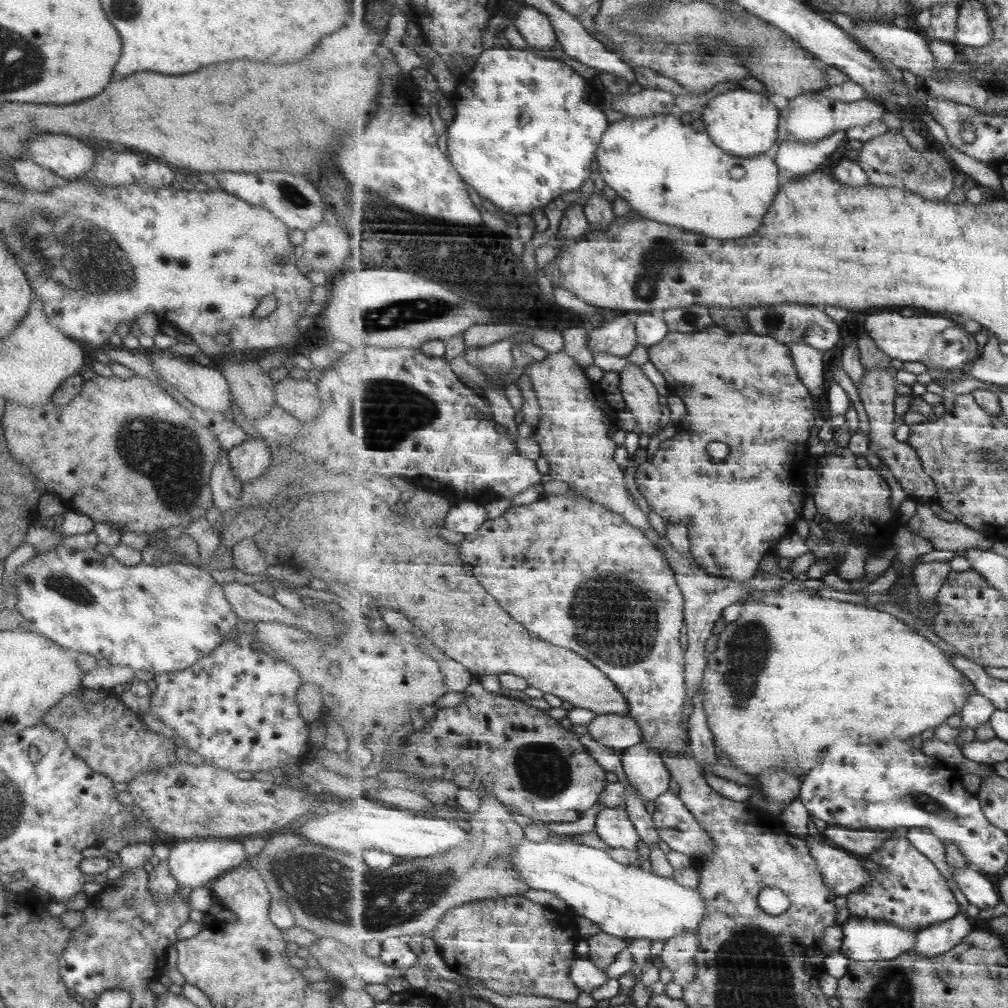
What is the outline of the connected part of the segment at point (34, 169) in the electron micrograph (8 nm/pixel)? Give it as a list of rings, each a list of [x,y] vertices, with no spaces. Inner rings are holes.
[[[14,159],[11,166],[15,171],[17,182],[24,186],[25,190],[47,192],[62,183],[60,177],[52,170],[31,160]]]

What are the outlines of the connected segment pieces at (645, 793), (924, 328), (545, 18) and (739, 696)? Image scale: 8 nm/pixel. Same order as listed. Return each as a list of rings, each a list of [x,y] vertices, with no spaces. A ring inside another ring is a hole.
[[[640,743],[621,753],[621,760],[629,782],[646,800],[657,802],[658,798],[672,791],[673,774],[656,749]]]
[[[882,310],[876,314],[870,314],[865,321],[865,330],[878,346],[892,358],[897,358],[904,363],[925,362],[928,360],[928,352],[934,346],[934,338],[949,328],[956,328],[955,320],[938,318],[938,316],[922,315],[917,312],[913,317],[906,318],[897,310]]]
[[[527,4],[517,12],[516,26],[525,40],[542,50],[554,50],[559,41],[553,19],[544,11]]]
[[[811,590],[782,591],[763,601],[748,601],[742,609],[739,620],[729,624],[724,630],[718,642],[718,649],[714,654],[709,655],[704,687],[706,688],[704,708],[708,715],[708,725],[716,735],[717,749],[725,752],[737,768],[755,777],[769,770],[789,770],[791,774],[795,774],[804,782],[806,776],[812,778],[812,769],[816,768],[820,762],[820,755],[824,754],[828,746],[851,744],[852,741],[869,745],[895,738],[908,741],[912,736],[922,734],[926,730],[936,730],[944,722],[947,723],[952,715],[962,715],[968,700],[979,693],[974,684],[968,685],[964,682],[965,678],[968,679],[958,667],[954,666],[954,659],[946,651],[941,650],[894,614],[874,609],[874,606],[870,605],[850,604],[850,602],[832,598],[822,598]]]

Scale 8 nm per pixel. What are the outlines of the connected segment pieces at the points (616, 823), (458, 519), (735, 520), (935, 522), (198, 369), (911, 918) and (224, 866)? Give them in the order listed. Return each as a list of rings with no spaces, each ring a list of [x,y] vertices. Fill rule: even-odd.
[[[605,806],[598,815],[596,830],[612,849],[640,850],[641,834],[628,809]]]
[[[465,500],[452,507],[447,518],[447,528],[464,535],[477,533],[488,521],[485,503]]]
[[[713,325],[701,333],[690,334],[670,331],[667,337],[660,343],[649,347],[651,352],[651,362],[661,371],[668,380],[671,394],[679,396],[687,404],[689,415],[678,426],[677,434],[671,439],[666,439],[660,444],[659,451],[644,465],[638,466],[636,472],[637,484],[648,500],[650,506],[664,518],[665,523],[678,523],[687,525],[691,531],[692,552],[706,570],[712,574],[731,578],[739,581],[749,581],[759,573],[759,564],[762,564],[764,556],[773,554],[779,546],[781,540],[794,530],[796,520],[802,516],[806,500],[810,495],[810,490],[806,480],[806,472],[809,471],[811,461],[810,438],[812,438],[812,428],[817,424],[817,407],[819,403],[811,393],[810,387],[801,379],[797,363],[793,357],[791,345],[780,342],[777,338],[756,334],[726,330],[722,326]],[[720,441],[732,447],[730,460],[722,466],[712,467],[712,458],[708,454],[707,448],[711,442]]]
[[[930,498],[918,503],[917,513],[908,521],[907,526],[929,540],[938,550],[993,550],[996,541],[986,533],[978,532],[960,520],[949,522],[934,514],[932,503],[936,501],[936,498]]]
[[[152,348],[148,356],[151,358],[155,369],[159,372],[160,378],[166,380],[168,388],[176,388],[194,406],[222,413],[226,412],[232,406],[234,400],[229,382],[220,371],[194,363],[194,361],[184,362],[184,360],[180,359],[180,355],[174,353],[172,350]]]
[[[906,833],[893,834],[880,850],[867,856],[883,866],[885,871],[876,873],[868,886],[847,897],[848,908],[853,917],[893,922],[904,930],[919,934],[932,926],[951,921],[960,914],[961,902],[957,894],[954,894],[949,879],[942,874],[937,863],[929,855],[925,855]]]
[[[196,838],[178,842],[170,849],[169,859],[166,860],[170,874],[176,879],[180,888],[184,886],[204,887],[212,881],[232,871],[237,866],[247,864],[249,857],[246,854],[245,846],[228,838]]]

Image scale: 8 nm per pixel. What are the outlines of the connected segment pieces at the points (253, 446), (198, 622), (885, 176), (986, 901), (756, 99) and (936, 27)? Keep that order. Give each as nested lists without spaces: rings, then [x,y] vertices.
[[[249,437],[246,442],[228,451],[228,462],[231,473],[244,485],[260,478],[271,466],[270,453],[266,439]]]
[[[63,546],[38,553],[34,558],[29,559],[17,568],[17,575],[15,576],[15,610],[29,622],[33,630],[55,642],[72,655],[88,653],[97,660],[105,658],[114,666],[128,666],[134,671],[143,670],[155,675],[191,668],[196,662],[212,654],[216,647],[225,640],[226,634],[232,628],[238,628],[241,624],[239,616],[234,612],[232,605],[224,596],[222,583],[216,582],[208,571],[190,561],[177,558],[162,566],[152,566],[142,562],[134,566],[126,566],[115,559],[112,553],[102,554],[95,548],[74,550]]]
[[[898,127],[865,143],[857,161],[868,173],[871,185],[912,191],[930,201],[947,201],[948,194],[956,186],[958,169],[952,160],[931,145],[926,147],[923,154],[918,152]]]
[[[954,868],[953,879],[967,894],[969,901],[982,911],[992,910],[1003,903],[1001,891],[996,880],[990,879],[978,868]]]
[[[730,90],[727,93],[722,93],[709,102],[702,112],[702,118],[707,132],[712,135],[714,142],[729,151],[730,154],[740,158],[758,158],[763,154],[773,154],[780,144],[781,106],[779,102],[770,99],[766,91],[756,93],[749,90]]]
[[[947,2],[939,4],[932,10],[931,27],[923,30],[926,37],[931,41],[942,40],[954,43],[959,31],[960,9],[963,4]]]

